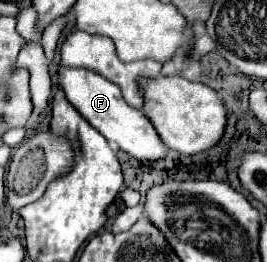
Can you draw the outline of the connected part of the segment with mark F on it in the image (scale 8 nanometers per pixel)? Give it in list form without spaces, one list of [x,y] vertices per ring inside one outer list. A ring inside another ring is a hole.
[[[59,66],[59,88],[65,92],[65,98],[77,112],[93,126],[97,128],[113,146],[119,146],[127,154],[139,160],[159,160],[165,156],[167,148],[159,140],[155,128],[151,122],[143,116],[141,110],[131,108],[123,96],[119,86],[109,82],[105,76],[97,74],[95,70],[89,68],[69,68],[69,66]]]

